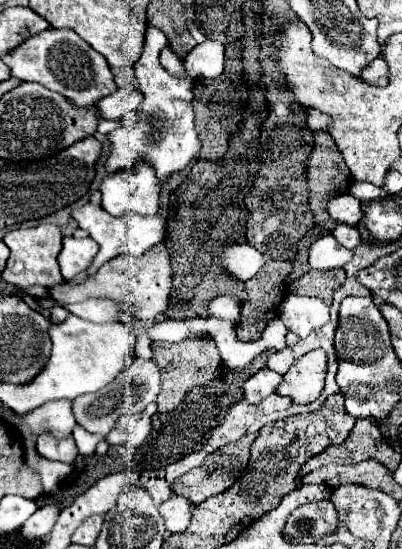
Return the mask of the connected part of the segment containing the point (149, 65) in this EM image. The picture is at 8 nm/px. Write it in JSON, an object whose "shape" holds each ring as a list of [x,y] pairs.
{"shape":[[[148,27],[144,51],[134,65],[138,87],[144,95],[142,105],[138,107],[138,121],[126,121],[122,127],[108,133],[110,153],[104,163],[106,173],[120,173],[134,169],[140,161],[148,163],[158,177],[158,183],[164,185],[170,175],[182,171],[192,157],[200,151],[200,139],[194,129],[194,111],[192,111],[192,81],[172,77],[158,61],[160,51],[168,45],[166,35],[158,27]]]}

